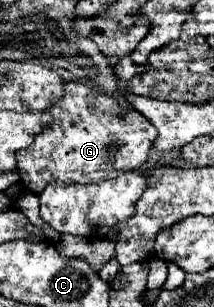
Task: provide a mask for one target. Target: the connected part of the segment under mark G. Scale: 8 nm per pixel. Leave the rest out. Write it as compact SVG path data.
M66 83L60 105L48 111L54 123L44 129L44 133L38 133L28 149L16 153L20 183L36 195L42 193L48 183L88 185L140 169L148 161L158 137L158 131L142 113L122 107L112 95L88 83Z

